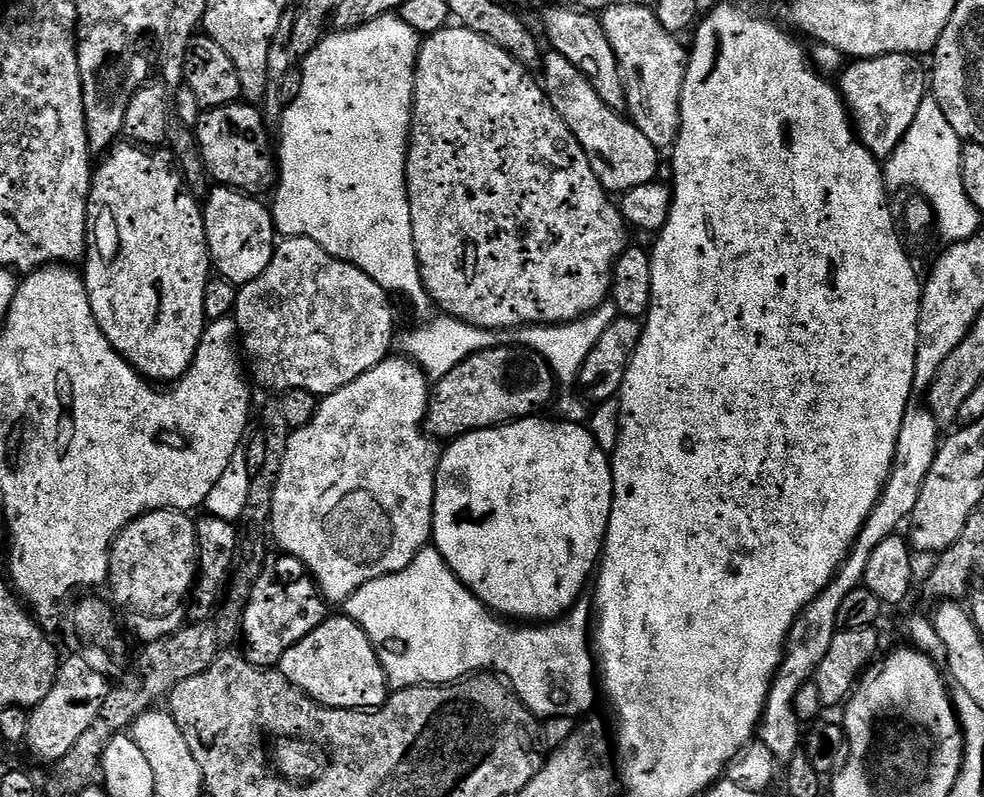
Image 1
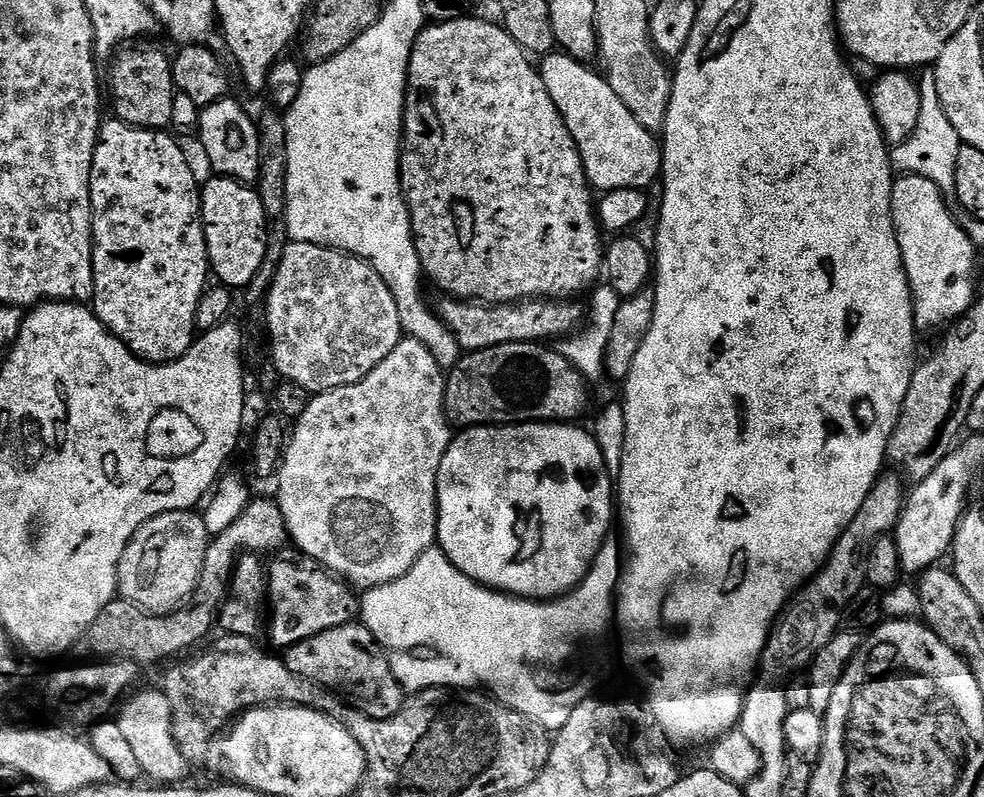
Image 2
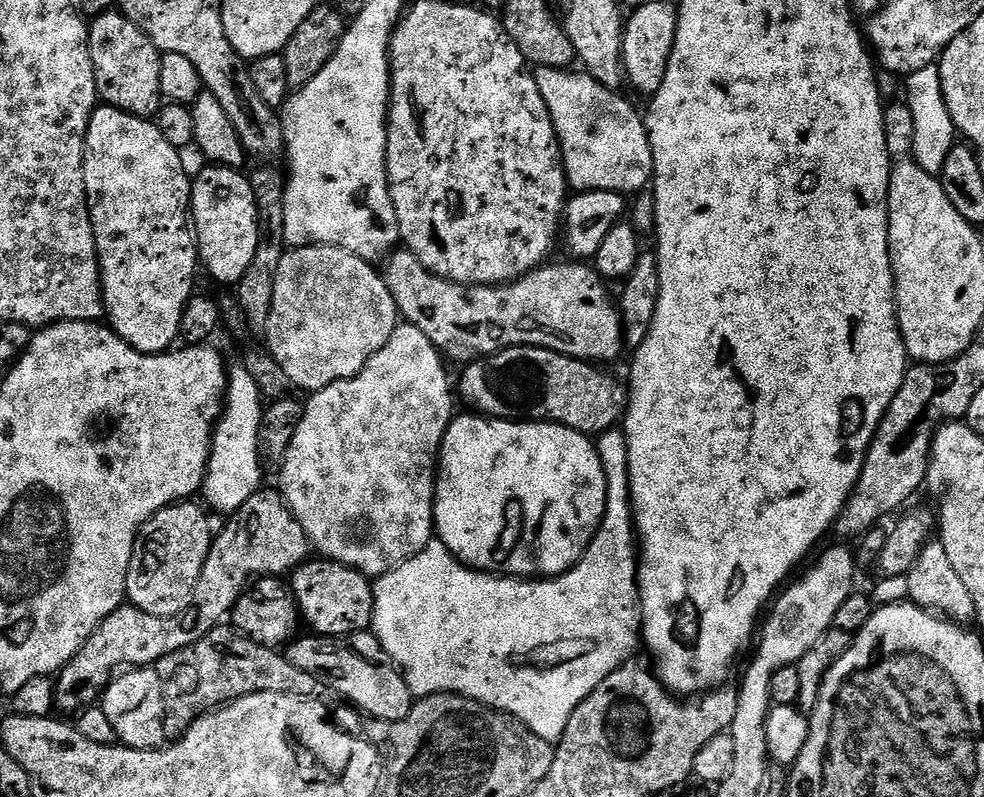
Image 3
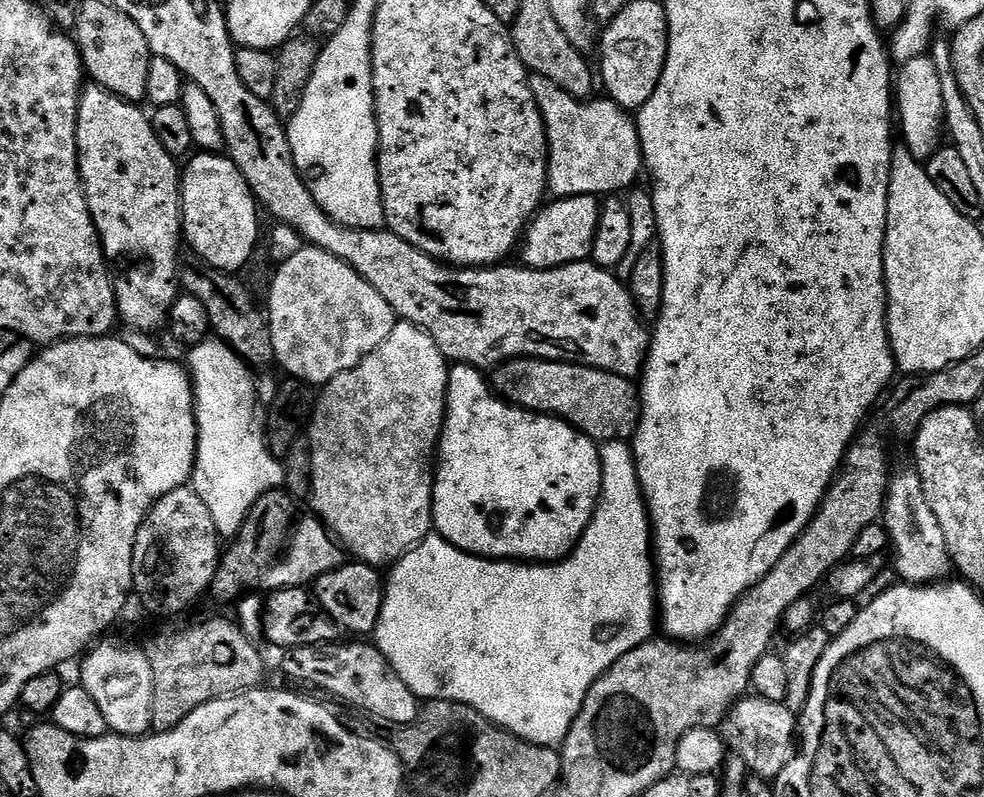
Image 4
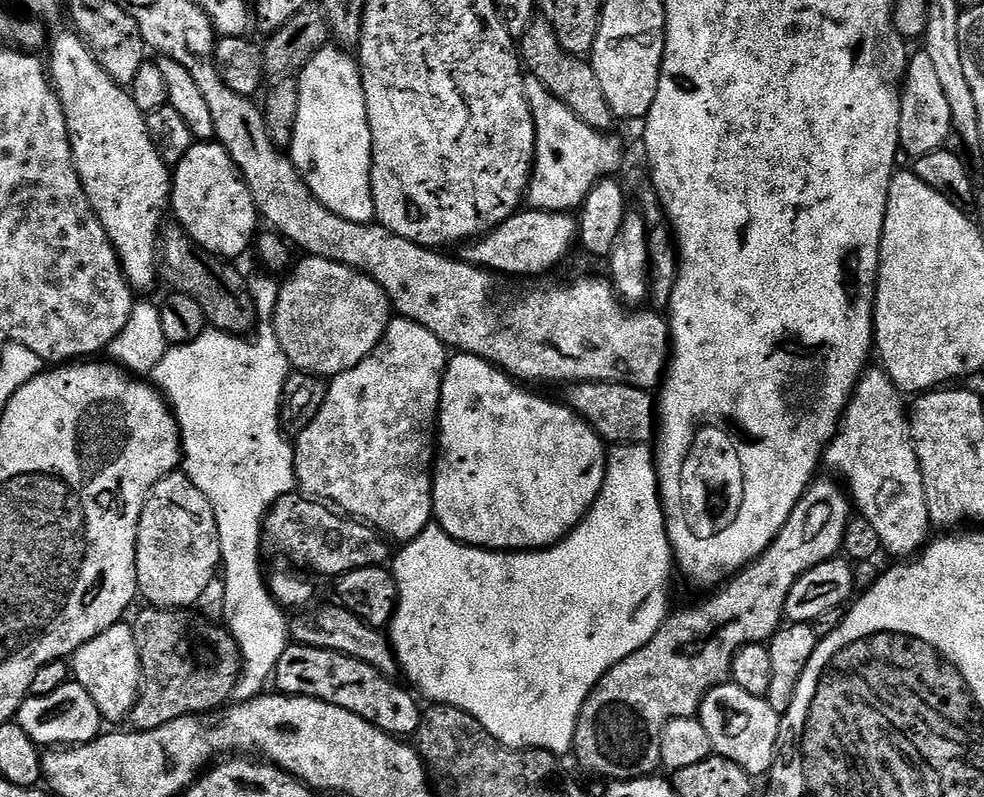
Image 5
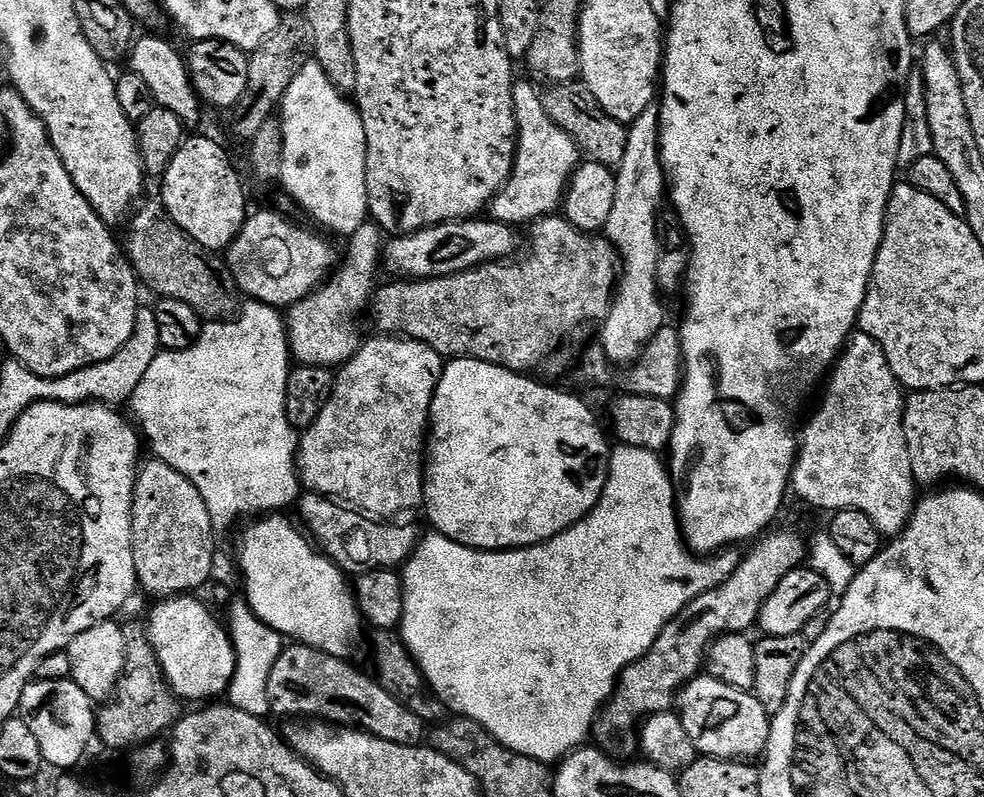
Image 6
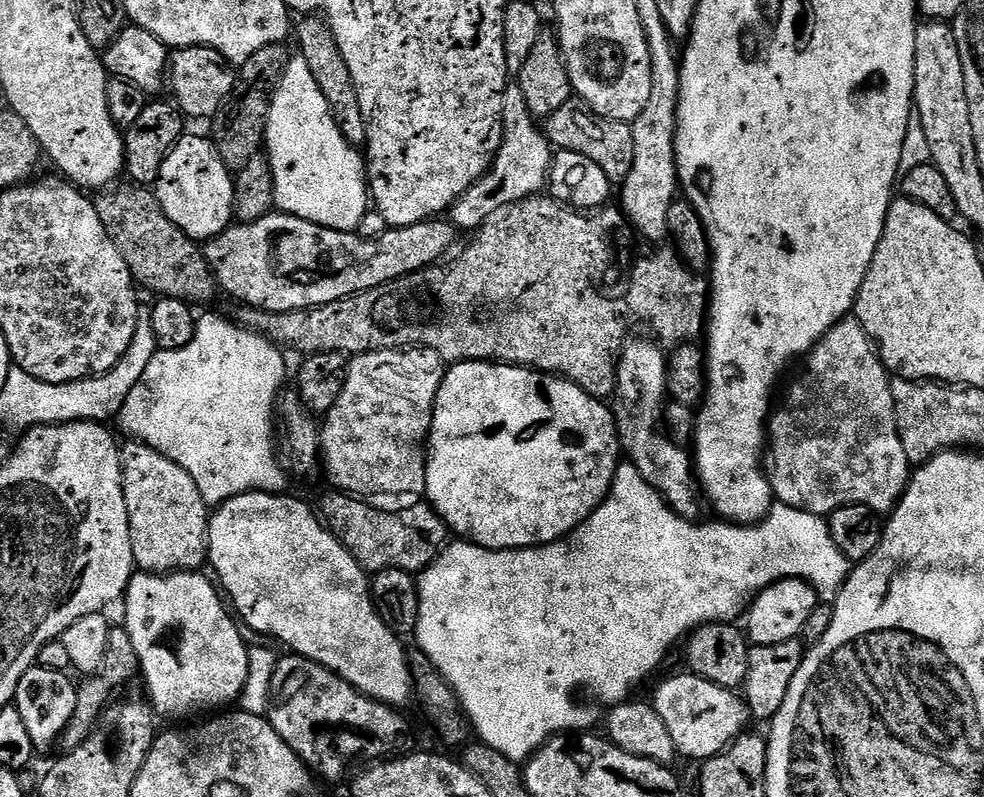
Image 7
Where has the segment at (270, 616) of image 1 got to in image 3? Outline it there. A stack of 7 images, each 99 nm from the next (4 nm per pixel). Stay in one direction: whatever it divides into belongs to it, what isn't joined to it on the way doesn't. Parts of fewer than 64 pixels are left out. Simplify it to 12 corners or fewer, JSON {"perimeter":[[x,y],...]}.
{"perimeter":[[309,559],[290,576],[318,636],[369,631],[373,581]]}

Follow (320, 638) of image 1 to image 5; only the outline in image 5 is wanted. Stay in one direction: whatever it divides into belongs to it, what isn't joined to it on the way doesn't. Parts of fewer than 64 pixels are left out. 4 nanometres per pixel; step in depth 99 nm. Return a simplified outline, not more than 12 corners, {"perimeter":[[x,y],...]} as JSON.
{"perimeter":[[292,642],[277,693],[330,702],[394,737],[419,733],[407,687]]}

